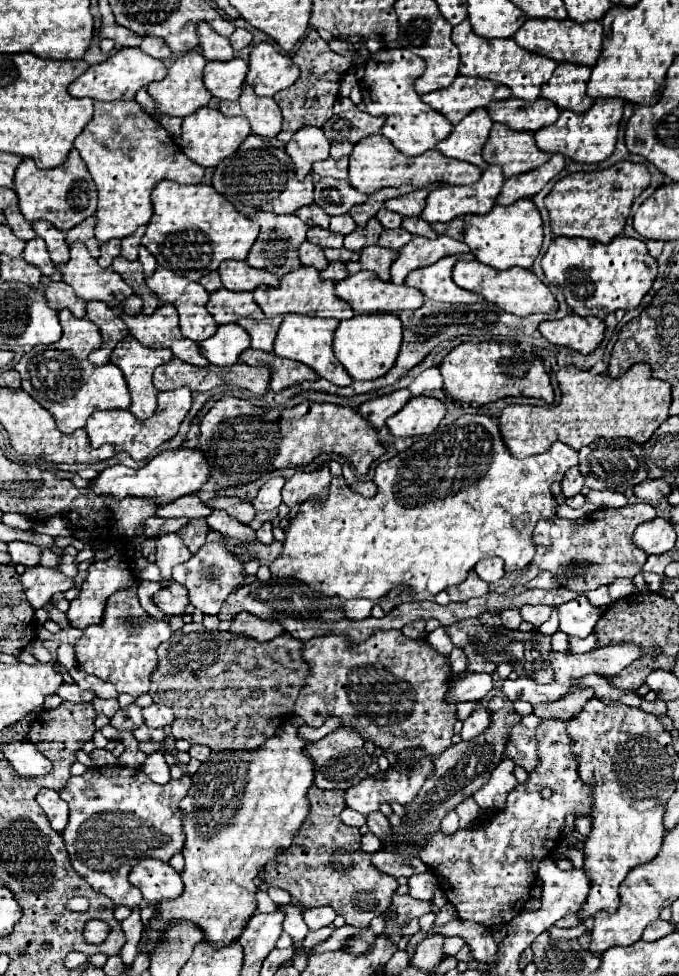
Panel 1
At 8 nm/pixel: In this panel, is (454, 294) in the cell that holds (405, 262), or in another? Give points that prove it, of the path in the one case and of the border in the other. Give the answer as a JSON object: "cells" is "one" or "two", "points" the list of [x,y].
{"cells":"two","points":[[404,284],[407,275],[415,269],[422,269],[423,267],[433,265],[439,259],[449,255],[465,256],[470,254]]}

